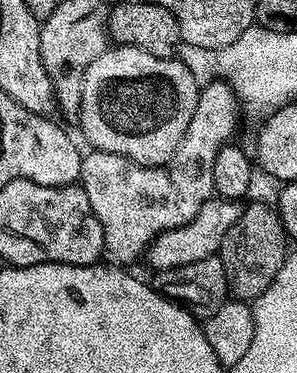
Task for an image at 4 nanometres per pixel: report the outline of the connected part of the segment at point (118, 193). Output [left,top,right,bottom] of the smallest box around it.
[78,80,241,262]

